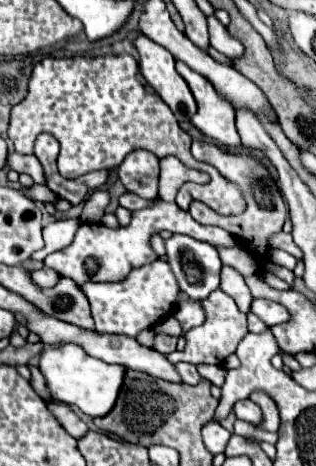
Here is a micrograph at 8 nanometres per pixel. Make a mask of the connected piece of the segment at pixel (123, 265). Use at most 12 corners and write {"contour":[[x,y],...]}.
{"contour":[[158,199],[128,227],[82,223],[72,245],[44,265],[78,285],[122,281],[158,259],[160,231],[234,247],[224,229],[200,225]]}

